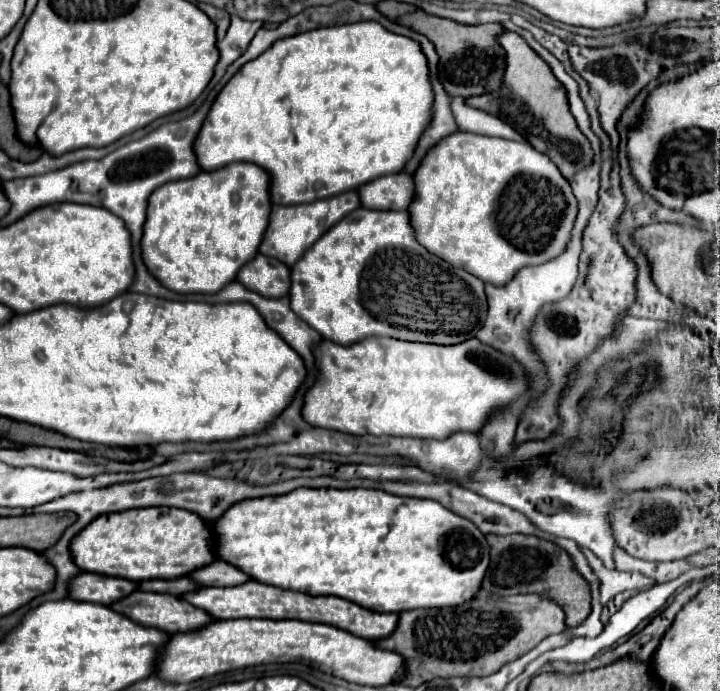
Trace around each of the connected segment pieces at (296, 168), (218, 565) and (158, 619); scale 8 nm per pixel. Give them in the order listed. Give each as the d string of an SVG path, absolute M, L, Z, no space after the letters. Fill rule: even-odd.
M372 20L316 28L274 42L272 48L236 72L214 100L196 138L196 158L202 170L218 170L232 162L252 162L266 168L274 178L272 204L324 200L330 194L356 190L380 176L400 172L414 156L426 126L430 126L432 104L428 60L422 46L412 38L388 32Z
M214 560L212 564L202 566L188 574L188 578L198 586L238 586L240 582L248 580L244 572L240 572L238 568L224 560Z
M134 590L130 596L116 600L110 604L110 608L114 612L124 614L126 618L148 626L148 628L158 628L164 630L166 634L176 634L176 632L190 632L192 628L198 630L206 624L212 622L212 618L208 618L208 614L204 614L202 610L196 610L194 606L188 606L186 600L180 600L178 596L168 596L168 594L154 594L154 592L142 592L142 590Z

